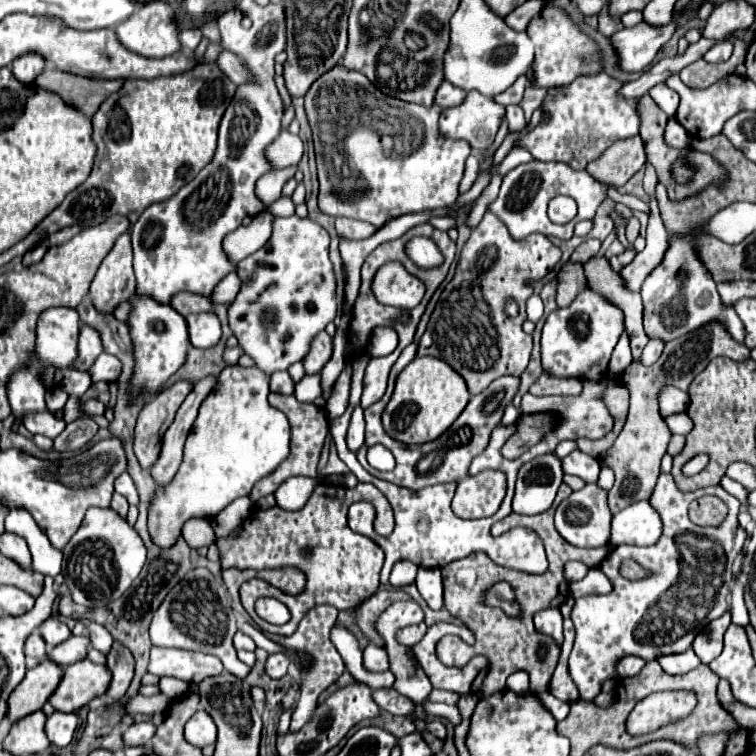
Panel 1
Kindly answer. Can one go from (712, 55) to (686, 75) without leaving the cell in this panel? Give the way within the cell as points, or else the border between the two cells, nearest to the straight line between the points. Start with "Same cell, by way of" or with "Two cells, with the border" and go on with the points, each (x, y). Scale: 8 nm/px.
Two cells, with the border (702, 59), (711, 64), (718, 64), (727, 61), (728, 59), (730, 59), (733, 53), (733, 40)

